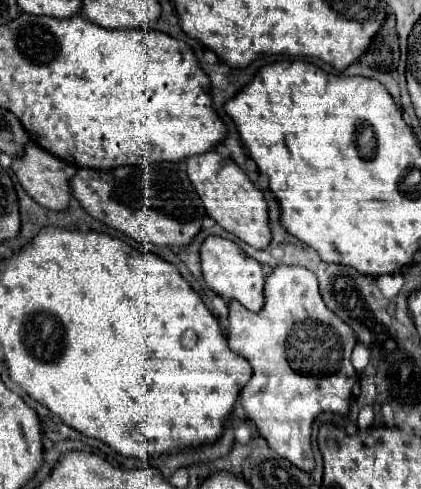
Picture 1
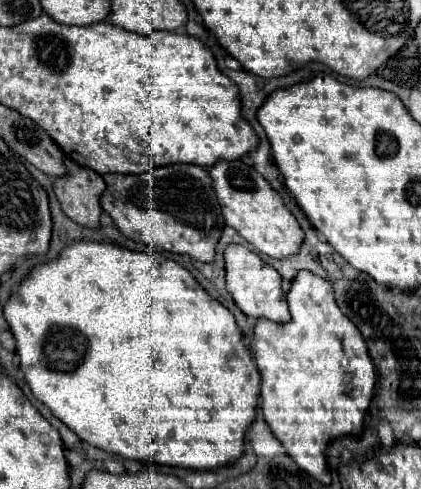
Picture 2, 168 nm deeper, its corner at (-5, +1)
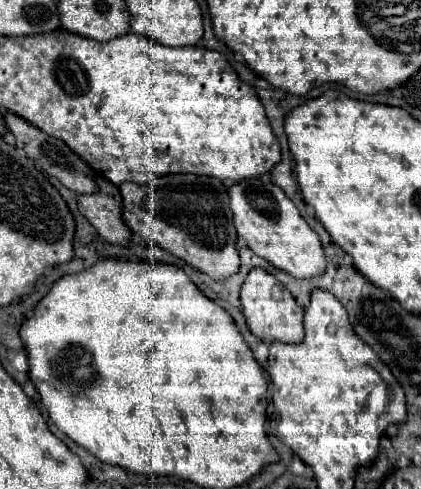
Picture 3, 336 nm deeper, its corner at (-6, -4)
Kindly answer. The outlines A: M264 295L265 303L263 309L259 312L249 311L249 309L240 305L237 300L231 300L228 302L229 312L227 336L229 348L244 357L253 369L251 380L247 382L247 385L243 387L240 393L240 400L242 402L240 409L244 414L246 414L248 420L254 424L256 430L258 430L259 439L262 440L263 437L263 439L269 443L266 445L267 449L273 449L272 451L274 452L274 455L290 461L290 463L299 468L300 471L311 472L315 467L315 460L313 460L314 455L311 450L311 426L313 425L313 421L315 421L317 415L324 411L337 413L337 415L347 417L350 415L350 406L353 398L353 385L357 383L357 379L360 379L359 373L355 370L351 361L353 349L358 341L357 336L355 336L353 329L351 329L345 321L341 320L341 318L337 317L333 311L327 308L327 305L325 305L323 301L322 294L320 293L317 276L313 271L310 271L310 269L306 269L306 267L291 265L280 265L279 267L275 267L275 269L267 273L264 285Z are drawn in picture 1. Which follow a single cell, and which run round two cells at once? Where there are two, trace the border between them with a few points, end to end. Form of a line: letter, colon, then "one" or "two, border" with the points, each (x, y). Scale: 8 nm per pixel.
A: one

